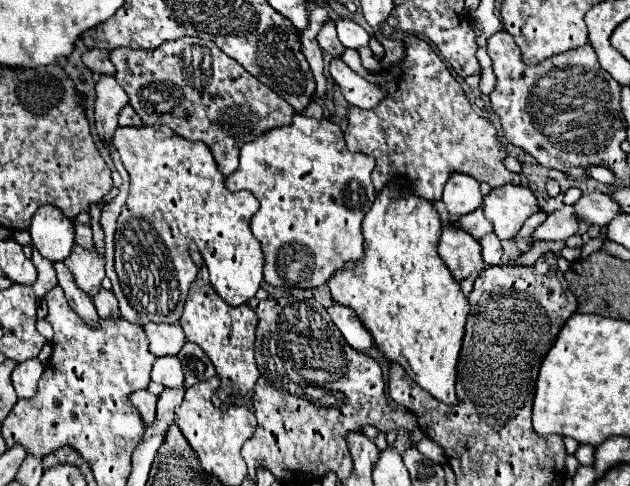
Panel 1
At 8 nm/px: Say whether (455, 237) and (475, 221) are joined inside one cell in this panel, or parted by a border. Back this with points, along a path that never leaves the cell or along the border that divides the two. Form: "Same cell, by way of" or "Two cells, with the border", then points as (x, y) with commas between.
Two cells, with the border (452, 222), (453, 225), (458, 225), (460, 228), (462, 228), (462, 230), (466, 230), (467, 233), (470, 233), (477, 241), (479, 241)

